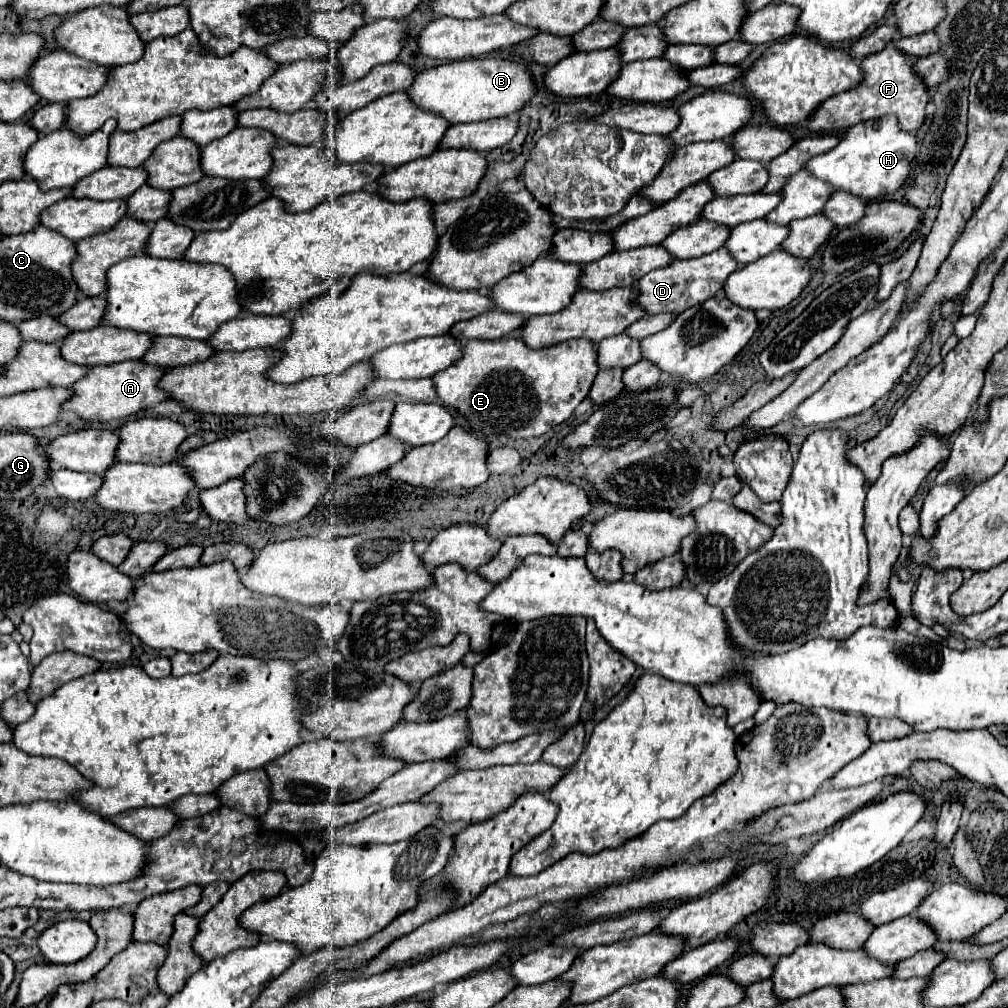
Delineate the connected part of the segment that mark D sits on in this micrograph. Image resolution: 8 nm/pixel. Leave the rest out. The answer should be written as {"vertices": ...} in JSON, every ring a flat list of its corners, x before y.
{"vertices":[[719,248,719,250,711,252,711,254,705,254,705,256,699,256,699,258,693,258,693,260,673,260,669,266,659,268,659,270,651,270,649,274,645,274,643,278,639,278,639,280,633,284,633,290,637,292,637,296,635,296,635,300,633,300,631,304,633,304,633,306,639,306,645,314,667,314,667,312,671,312,671,314,681,314,681,312,687,310,689,306,695,306,695,304,697,304,697,302,689,296,689,286,691,286,691,282,695,282,695,280,705,280,705,282,709,282,709,290,711,290,713,296,715,296,715,292,719,292,719,290,723,288,725,276,731,274,733,270,737,270,737,268,739,268,739,264,733,262,733,258,729,258,729,254,725,254,725,248]]}

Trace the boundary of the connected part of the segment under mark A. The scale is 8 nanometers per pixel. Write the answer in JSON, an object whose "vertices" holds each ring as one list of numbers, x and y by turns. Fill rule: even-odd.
{"vertices":[[129,360,129,362,117,362,109,366,93,366,87,370,85,378,73,384,73,396,65,400,63,410,75,412,83,420,99,420,99,422,109,422,117,418,127,418,145,406,157,404,161,400,167,400,167,396,157,390,157,382,161,378,163,368,149,366,139,360]]}

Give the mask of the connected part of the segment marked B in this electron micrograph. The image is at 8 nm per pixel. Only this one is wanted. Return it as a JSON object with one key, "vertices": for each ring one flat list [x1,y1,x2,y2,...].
{"vertices":[[499,58,455,60,419,72,407,88,409,100,425,112,433,112,451,124,477,122,513,114,525,106,533,96,531,74,525,64]]}

